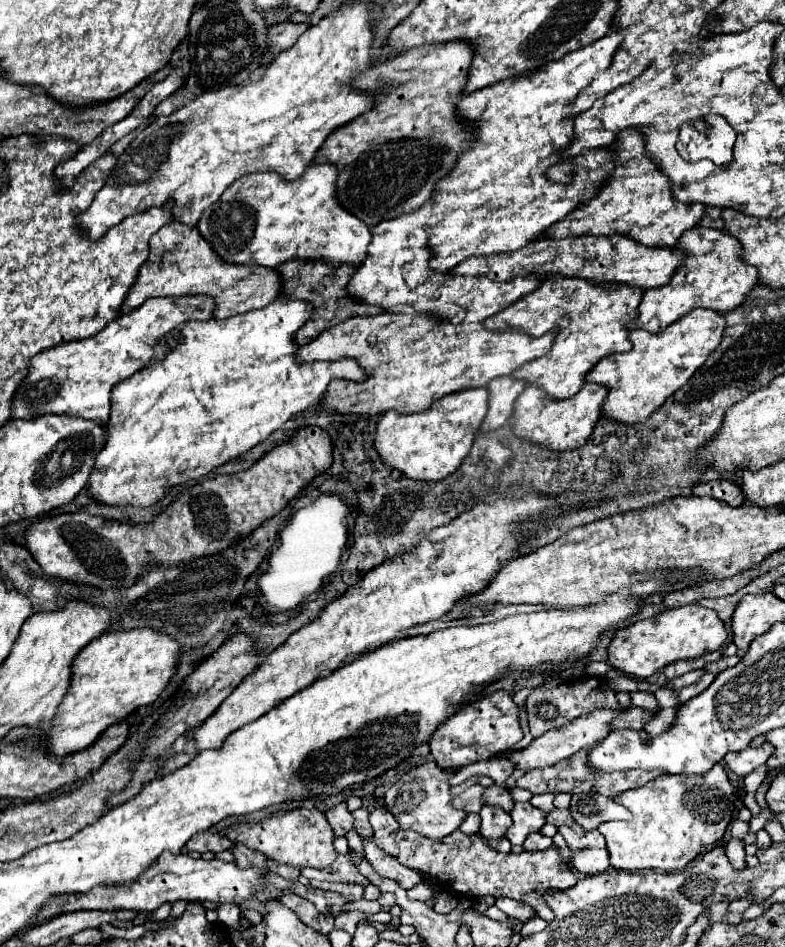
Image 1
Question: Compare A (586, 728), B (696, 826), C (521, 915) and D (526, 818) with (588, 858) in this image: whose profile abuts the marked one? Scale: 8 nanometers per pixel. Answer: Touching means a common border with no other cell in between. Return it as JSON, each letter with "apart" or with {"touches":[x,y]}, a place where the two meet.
{"A":"apart","B":{"touches":[609,856]},"C":"apart","D":"apart"}

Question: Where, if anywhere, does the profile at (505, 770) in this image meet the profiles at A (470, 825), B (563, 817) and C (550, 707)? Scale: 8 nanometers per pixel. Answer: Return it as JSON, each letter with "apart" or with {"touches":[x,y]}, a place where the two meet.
{"A":"apart","B":"apart","C":"apart"}

